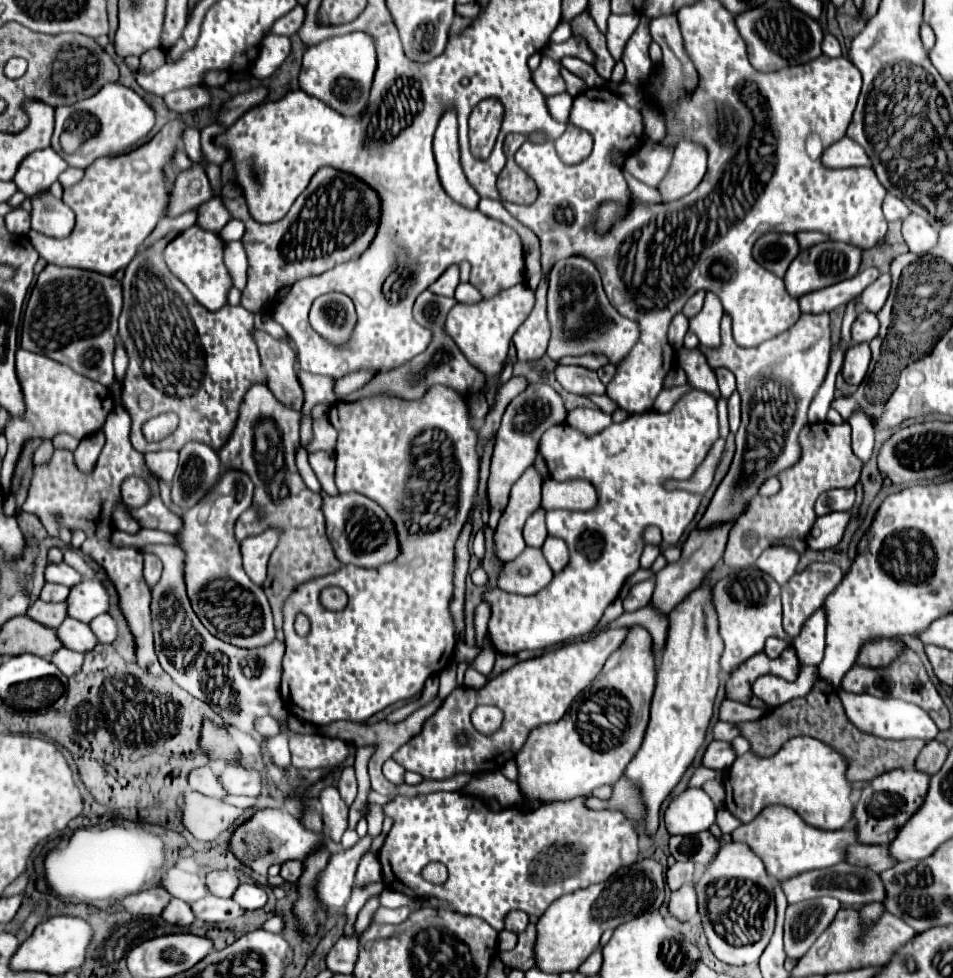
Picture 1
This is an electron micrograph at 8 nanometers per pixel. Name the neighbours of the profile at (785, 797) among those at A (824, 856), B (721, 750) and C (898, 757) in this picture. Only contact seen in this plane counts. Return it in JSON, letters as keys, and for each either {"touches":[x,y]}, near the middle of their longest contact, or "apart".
{"A":{"touches":[799,815]},"B":{"touches":[731,764]},"C":{"touches":[817,739]}}

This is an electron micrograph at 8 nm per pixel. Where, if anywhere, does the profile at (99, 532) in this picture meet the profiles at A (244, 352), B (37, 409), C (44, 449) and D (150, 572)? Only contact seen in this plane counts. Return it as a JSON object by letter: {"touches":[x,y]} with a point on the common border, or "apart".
{"A":{"touches":[130,431]},"B":{"touches":[107,416]},"C":{"touches":[46,461]},"D":{"touches":[143,574]}}

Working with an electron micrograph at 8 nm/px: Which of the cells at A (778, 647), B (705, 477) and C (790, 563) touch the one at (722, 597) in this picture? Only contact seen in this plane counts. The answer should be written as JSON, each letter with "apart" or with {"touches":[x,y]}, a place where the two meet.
{"A":{"touches":[775,637]},"B":"apart","C":{"touches":[768,574]}}

